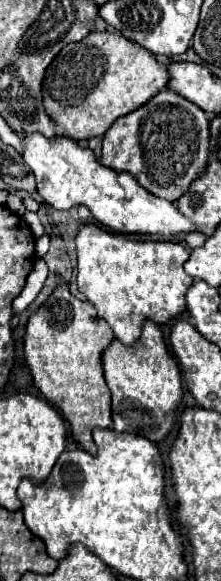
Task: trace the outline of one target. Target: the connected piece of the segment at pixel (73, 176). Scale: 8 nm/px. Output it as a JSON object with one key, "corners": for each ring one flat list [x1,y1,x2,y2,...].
{"corners":[[19,132,19,138,25,148,23,160,35,174,37,194,43,198,43,204,49,204,55,210,69,210,83,204,91,210,97,222,115,234,151,234,173,240,175,236,179,238,197,230,197,226,187,220,175,204,151,196,131,174,117,174,111,168,105,168,89,148,81,148,69,138,47,140,45,136,25,136,23,132]]}

